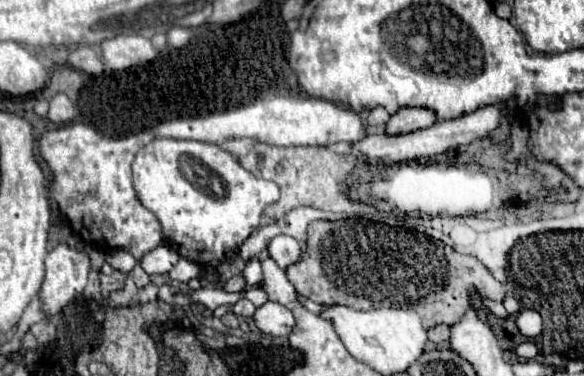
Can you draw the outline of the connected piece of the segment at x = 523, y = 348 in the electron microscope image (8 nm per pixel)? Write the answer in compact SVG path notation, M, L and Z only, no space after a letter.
M526 341L521 343L516 349L515 353L524 359L533 359L537 356L538 350L534 343L531 343L530 341Z

